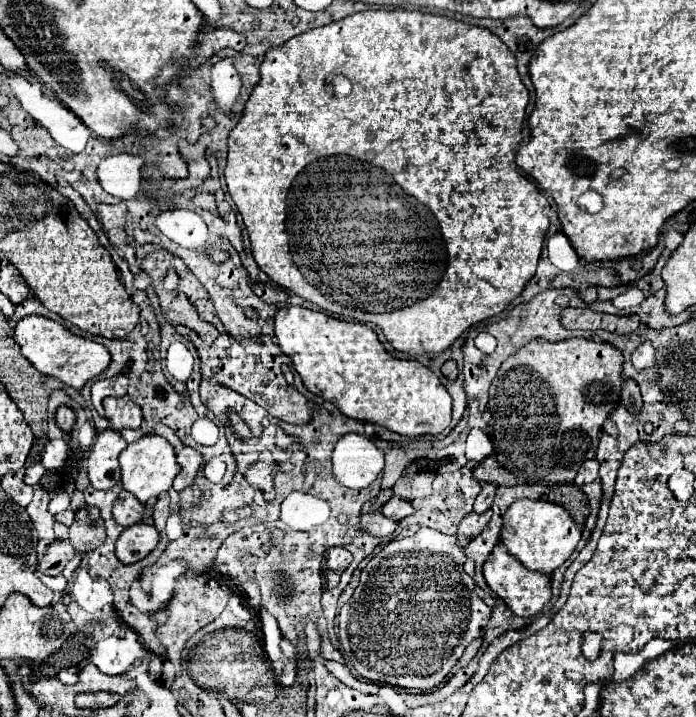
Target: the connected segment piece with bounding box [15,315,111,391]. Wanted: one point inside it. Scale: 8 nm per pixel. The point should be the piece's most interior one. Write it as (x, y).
(50, 347)

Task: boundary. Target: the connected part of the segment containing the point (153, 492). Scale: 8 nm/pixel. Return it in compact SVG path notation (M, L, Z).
M143 435L139 441L127 445L127 449L119 455L119 463L123 471L123 489L133 493L141 503L147 503L151 497L165 493L171 487L173 477L179 473L171 443L159 435Z

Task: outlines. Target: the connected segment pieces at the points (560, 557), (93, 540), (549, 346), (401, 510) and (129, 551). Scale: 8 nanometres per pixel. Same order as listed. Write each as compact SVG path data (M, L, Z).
M519 499L507 509L503 517L503 529L501 529L501 543L505 549L519 559L527 569L539 571L545 575L551 575L559 565L563 565L573 549L577 547L581 539L581 531L575 525L575 521L569 517L569 513L545 499Z
M85 507L75 513L75 521L69 527L69 543L75 551L93 551L105 541L105 525L97 507Z
M533 339L529 341L523 349L519 349L517 353L513 353L497 371L491 389L489 389L489 425L487 425L487 435L493 443L493 453L497 457L497 463L503 469L509 469L521 483L573 483L577 471L581 469L581 465L589 459L595 457L597 453L597 445L599 445L599 433L601 427L609 415L609 411L619 403L619 391L621 391L621 365L623 365L623 355L617 347L603 343L603 341L591 341L591 339L567 339L567 341L559 341L559 343L549 343L549 341L541 341L541 339Z
M391 497L391 499L383 505L381 513L383 513L385 517L393 519L393 521L401 521L401 519L405 519L407 515L411 515L411 513L413 513L413 507L411 507L411 503L409 503L409 501L405 501L405 499Z
M137 523L121 533L117 539L117 559L125 565L133 565L141 559L145 559L159 543L159 533L153 525L147 523Z

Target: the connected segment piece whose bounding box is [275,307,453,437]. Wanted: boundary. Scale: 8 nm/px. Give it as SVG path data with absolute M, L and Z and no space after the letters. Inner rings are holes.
M283 307L275 315L275 335L279 339L281 351L293 359L293 365L303 379L303 385L311 393L323 397L325 401L331 401L343 415L359 421L377 423L389 431L407 437L417 437L425 433L437 435L451 425L453 399L439 381L439 377L417 361L395 359L389 351L385 351L385 347L377 339L377 333L371 327L363 323L341 321L323 311L313 311L305 307Z

